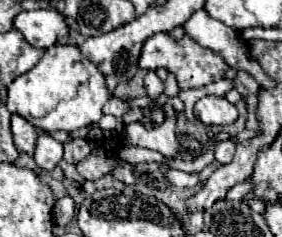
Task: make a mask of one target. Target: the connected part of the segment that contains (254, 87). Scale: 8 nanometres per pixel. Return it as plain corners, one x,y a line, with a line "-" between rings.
237,71
237,75
233,77
233,85
235,85
235,89
237,89
243,97
247,97
247,95
257,95
257,91
259,91
257,81
255,81
253,75
249,75
247,71

